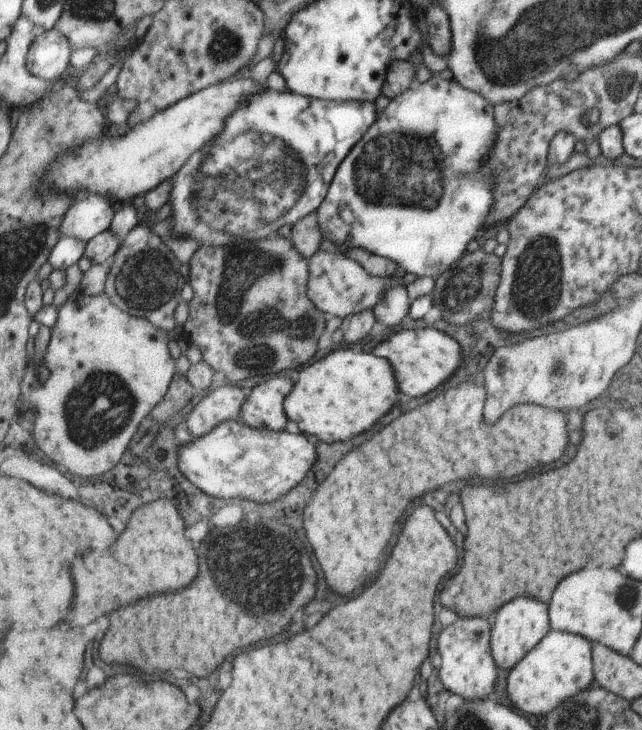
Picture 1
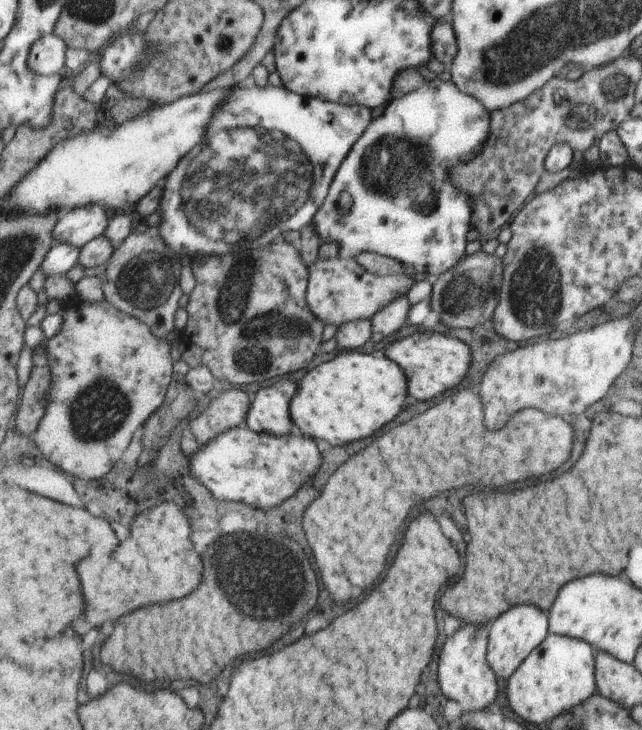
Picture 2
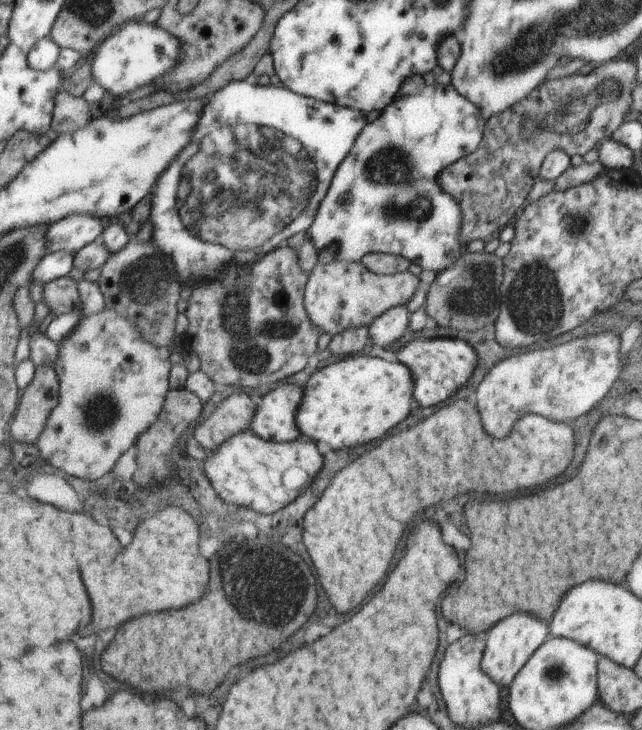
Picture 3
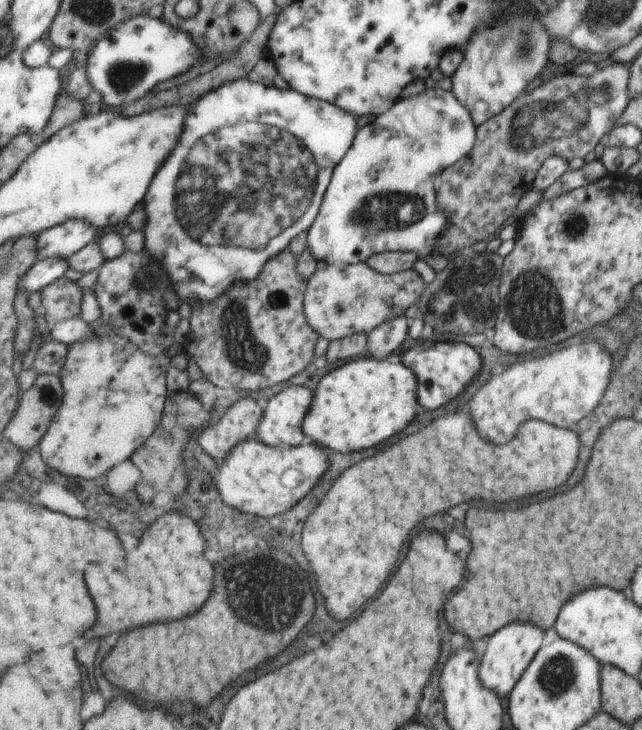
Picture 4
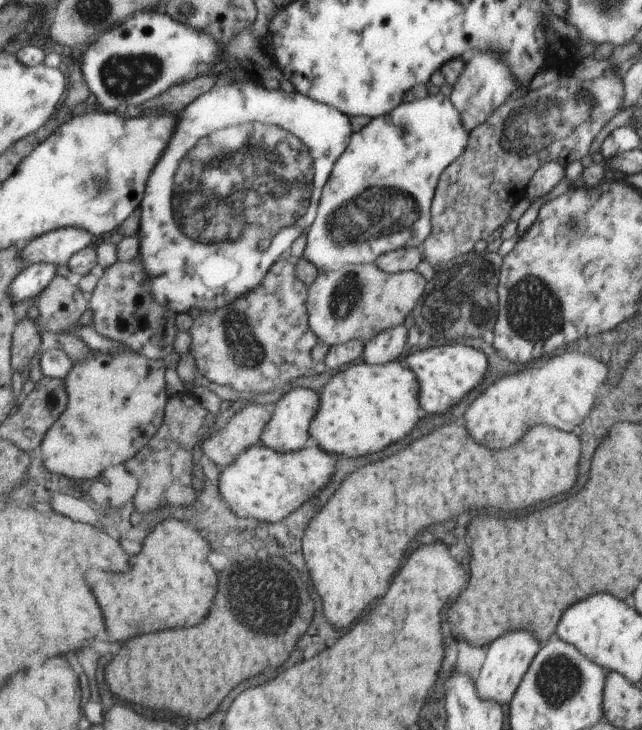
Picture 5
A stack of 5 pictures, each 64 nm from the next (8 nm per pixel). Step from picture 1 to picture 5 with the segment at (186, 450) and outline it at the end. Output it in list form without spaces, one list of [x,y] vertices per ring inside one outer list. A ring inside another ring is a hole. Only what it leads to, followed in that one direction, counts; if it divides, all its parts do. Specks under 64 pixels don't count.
[[[261,444],[255,448],[247,448],[235,458],[235,462],[229,468],[221,470],[219,494],[223,496],[223,500],[227,500],[227,504],[231,504],[231,512],[237,518],[253,518],[259,522],[283,522],[287,516],[291,516],[295,510],[307,504],[333,474],[335,474],[333,456],[329,456],[317,444],[309,444],[301,452],[287,452],[287,454],[275,452]]]

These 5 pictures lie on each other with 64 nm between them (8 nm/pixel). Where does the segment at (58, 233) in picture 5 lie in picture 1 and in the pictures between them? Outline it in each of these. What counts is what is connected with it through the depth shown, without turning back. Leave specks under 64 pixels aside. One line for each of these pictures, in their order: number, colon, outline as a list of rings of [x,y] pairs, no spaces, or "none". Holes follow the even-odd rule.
1: [[[81,198],[73,204],[73,208],[69,208],[61,224],[61,238],[77,238],[89,244],[109,230],[113,216],[115,212],[109,206],[109,198]]]
2: [[[87,206],[73,212],[65,212],[61,214],[61,220],[55,228],[55,240],[61,244],[83,248],[89,242],[101,238],[107,224],[109,220],[103,206]]]
3: [[[91,214],[71,216],[49,228],[47,254],[55,254],[55,252],[77,254],[85,246],[97,242],[101,234],[103,234],[101,218],[91,216]]]
4: [[[71,220],[37,238],[39,260],[71,260],[77,252],[99,240],[99,236],[99,230],[89,226],[89,222]]]

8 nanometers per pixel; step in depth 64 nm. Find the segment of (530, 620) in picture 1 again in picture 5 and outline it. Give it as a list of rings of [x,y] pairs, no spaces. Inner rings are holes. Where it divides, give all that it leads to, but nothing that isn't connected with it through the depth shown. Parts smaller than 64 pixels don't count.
[[[509,632],[509,634],[499,636],[493,644],[489,644],[487,652],[485,652],[485,660],[481,664],[481,670],[479,670],[477,678],[473,678],[479,698],[499,704],[499,706],[509,704],[515,690],[519,688],[525,672],[529,670],[533,658],[537,656],[539,648],[541,646],[537,644],[537,640],[525,632]]]

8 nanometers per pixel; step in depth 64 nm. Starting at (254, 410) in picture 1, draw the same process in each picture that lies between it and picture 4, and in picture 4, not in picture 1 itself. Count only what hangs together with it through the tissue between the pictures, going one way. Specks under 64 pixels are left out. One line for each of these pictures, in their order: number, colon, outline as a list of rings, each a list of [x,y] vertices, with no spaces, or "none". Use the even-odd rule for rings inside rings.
2: [[[285,378],[283,382],[275,382],[271,386],[265,386],[261,390],[257,390],[255,400],[251,400],[251,410],[247,412],[245,418],[245,426],[257,434],[269,434],[269,436],[291,436],[289,430],[293,426],[291,420],[291,400],[297,396],[297,384],[289,382],[289,378]]]
3: [[[281,384],[273,392],[265,394],[261,398],[261,404],[257,406],[257,416],[251,426],[251,434],[257,438],[263,438],[265,442],[295,442],[303,440],[299,426],[297,426],[297,414],[305,400],[305,390],[295,384]]]
4: [[[289,386],[277,392],[265,408],[263,422],[255,440],[271,448],[297,448],[307,442],[303,420],[313,404],[313,392],[301,386]]]

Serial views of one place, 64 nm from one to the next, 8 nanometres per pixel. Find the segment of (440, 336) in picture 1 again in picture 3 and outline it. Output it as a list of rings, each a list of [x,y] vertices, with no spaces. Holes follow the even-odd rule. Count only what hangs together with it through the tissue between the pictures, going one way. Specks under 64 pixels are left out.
[[[433,338],[433,340],[411,340],[399,352],[395,352],[397,360],[405,364],[415,378],[415,400],[421,406],[437,406],[445,398],[449,398],[457,388],[465,384],[475,368],[475,352],[461,340],[449,338]]]

